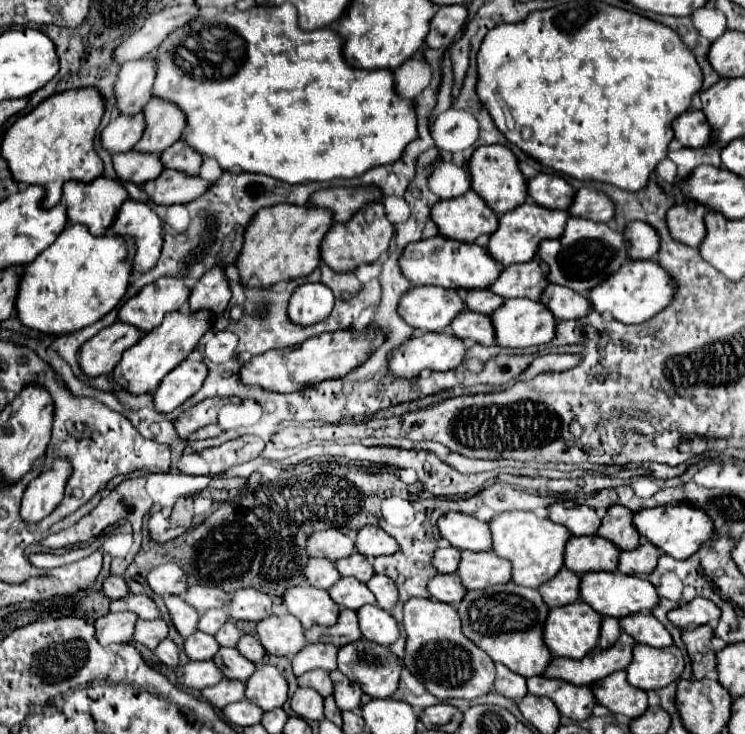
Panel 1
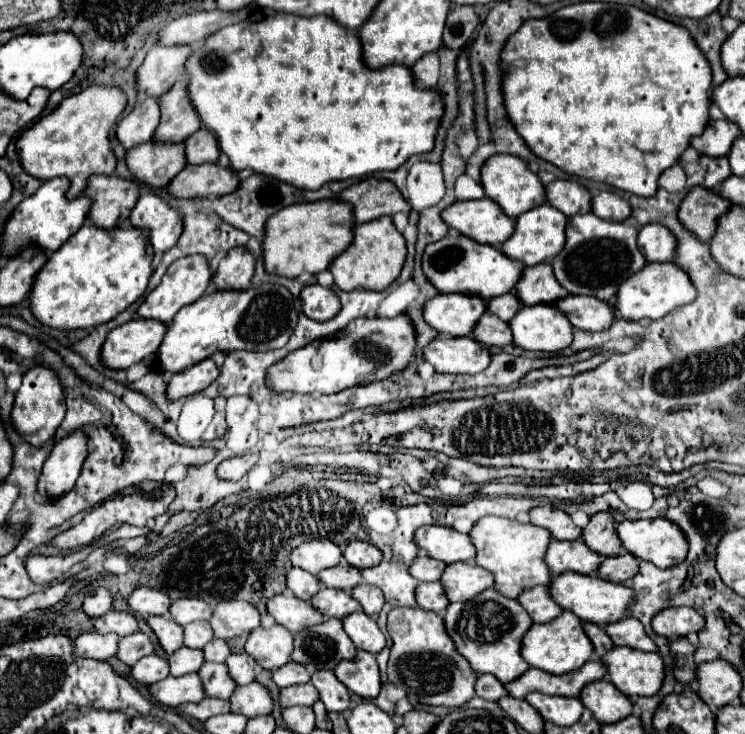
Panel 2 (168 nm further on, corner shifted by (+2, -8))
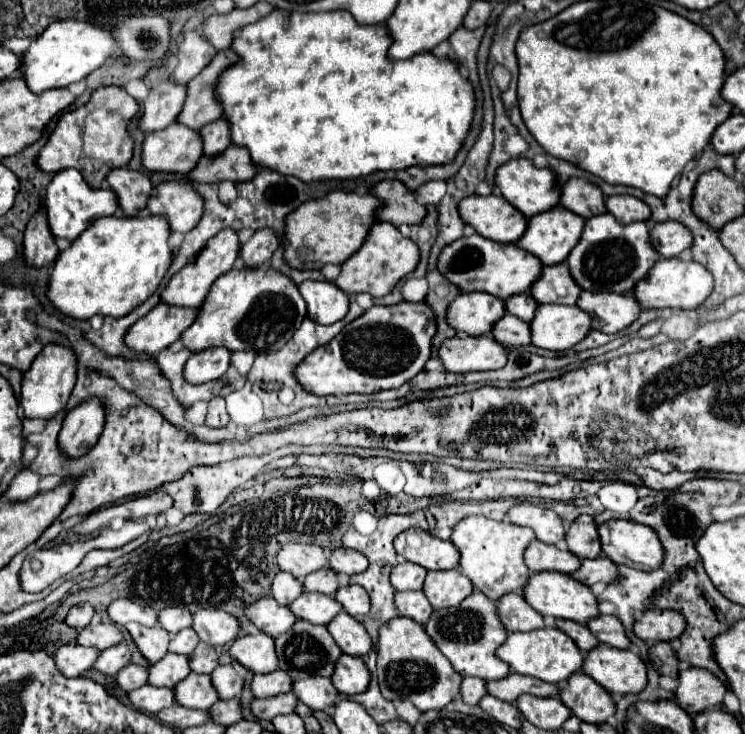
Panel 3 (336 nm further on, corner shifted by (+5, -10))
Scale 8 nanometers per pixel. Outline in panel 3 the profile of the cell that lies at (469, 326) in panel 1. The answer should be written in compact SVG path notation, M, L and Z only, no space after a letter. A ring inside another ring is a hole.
M509 313L501 321L495 323L491 335L505 347L523 347L523 345L531 343L529 323L515 315L509 315Z

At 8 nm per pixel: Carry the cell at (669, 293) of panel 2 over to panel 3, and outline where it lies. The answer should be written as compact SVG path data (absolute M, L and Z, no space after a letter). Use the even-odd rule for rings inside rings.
M677 257L671 259L659 259L659 263L649 271L641 283L635 287L635 297L641 303L641 307L647 309L697 309L703 305L703 301L711 295L713 291L713 275L695 261L681 261Z

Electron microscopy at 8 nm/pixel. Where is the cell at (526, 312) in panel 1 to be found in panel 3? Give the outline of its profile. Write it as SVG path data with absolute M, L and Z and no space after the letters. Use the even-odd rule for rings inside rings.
M539 305L533 321L533 345L565 351L587 337L593 327L593 317L575 305Z

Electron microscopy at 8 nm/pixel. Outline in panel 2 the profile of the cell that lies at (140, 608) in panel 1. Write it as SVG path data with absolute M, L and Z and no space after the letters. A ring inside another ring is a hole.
M108 611L106 615L94 619L94 627L98 633L114 631L120 637L126 637L126 635L138 631L138 621L130 611Z

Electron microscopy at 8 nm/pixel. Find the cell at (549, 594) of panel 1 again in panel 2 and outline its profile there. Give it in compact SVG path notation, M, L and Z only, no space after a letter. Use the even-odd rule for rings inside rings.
M540 585L540 587L532 587L532 589L524 591L518 597L518 601L524 605L524 609L528 609L534 623L552 621L554 617L558 617L562 613L560 605L556 605L556 601L552 599L548 585Z

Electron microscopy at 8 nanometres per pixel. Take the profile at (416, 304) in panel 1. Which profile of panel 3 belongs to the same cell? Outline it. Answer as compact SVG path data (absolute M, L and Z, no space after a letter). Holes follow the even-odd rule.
M473 291L473 293L461 293L447 309L447 319L457 333L467 333L471 337L487 335L491 333L493 325L505 315L505 303L503 299Z

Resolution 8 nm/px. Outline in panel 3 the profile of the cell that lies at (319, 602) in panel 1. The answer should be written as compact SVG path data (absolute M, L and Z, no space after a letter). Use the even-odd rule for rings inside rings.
M259 599L255 603L251 603L249 607L245 607L245 615L247 619L263 633L277 637L285 631L289 631L289 627L293 627L293 623L297 621L289 607L279 605L275 599Z

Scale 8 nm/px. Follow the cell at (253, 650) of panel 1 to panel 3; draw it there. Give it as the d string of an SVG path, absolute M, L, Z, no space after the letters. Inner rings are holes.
M219 665L211 673L211 683L217 691L217 697L223 701L235 699L243 689L243 679L235 673L235 669L231 665Z

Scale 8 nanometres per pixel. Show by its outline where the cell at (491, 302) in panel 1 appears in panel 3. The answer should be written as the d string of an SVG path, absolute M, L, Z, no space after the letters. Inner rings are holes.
M521 293L521 295L513 295L505 301L505 307L507 307L507 313L513 313L517 315L519 319L525 319L525 321L531 321L535 317L535 311L539 307L539 303L529 295L529 293Z

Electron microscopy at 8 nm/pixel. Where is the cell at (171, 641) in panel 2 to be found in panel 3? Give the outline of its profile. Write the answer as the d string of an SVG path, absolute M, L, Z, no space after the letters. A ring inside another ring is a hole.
M127 623L125 629L129 631L133 643L149 663L157 663L165 657L169 645L167 631L161 631L161 627L141 627L137 623Z

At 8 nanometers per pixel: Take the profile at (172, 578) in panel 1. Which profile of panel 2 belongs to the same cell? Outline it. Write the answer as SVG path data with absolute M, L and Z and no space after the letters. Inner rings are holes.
M138 587L128 597L128 605L132 607L132 611L146 615L146 617L148 615L168 615L170 603L172 603L170 595L154 587Z

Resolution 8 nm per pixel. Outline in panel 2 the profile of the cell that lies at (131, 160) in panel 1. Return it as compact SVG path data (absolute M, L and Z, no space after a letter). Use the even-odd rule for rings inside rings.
M144 143L126 153L126 165L140 183L154 189L166 187L168 181L186 165L184 145Z

